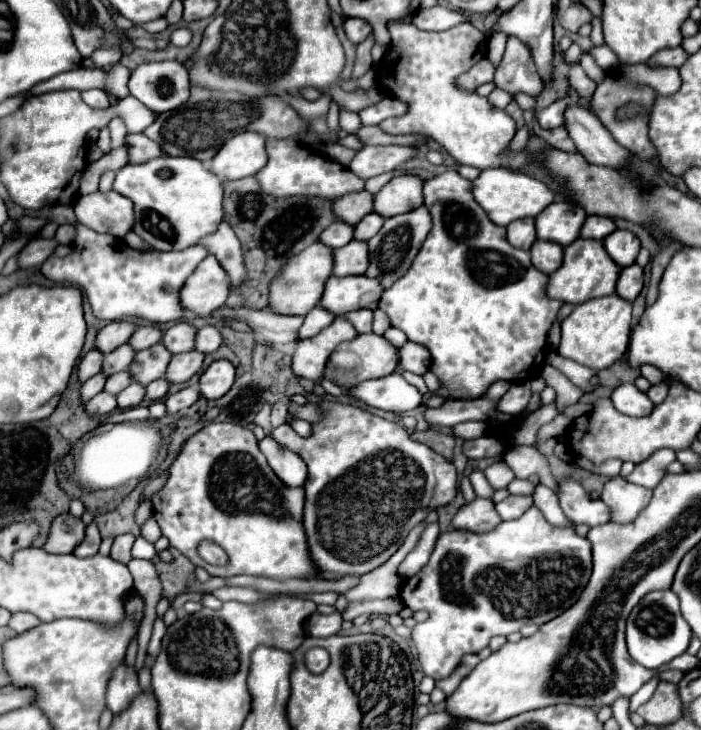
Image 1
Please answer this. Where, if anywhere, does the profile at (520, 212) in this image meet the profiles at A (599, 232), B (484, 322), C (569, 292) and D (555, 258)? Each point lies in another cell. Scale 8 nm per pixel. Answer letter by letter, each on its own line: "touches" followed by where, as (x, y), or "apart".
A: apart
B: touches (483, 209)
C: apart
D: apart

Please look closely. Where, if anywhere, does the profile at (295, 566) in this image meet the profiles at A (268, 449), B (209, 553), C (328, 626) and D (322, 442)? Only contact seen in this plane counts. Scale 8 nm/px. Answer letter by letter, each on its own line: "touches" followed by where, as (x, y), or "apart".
A: touches (273, 469)
B: touches (219, 546)
C: apart
D: touches (306, 534)

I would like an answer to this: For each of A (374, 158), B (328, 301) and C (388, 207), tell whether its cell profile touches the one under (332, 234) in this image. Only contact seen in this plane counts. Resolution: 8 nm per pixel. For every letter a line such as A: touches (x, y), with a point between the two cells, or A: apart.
A: apart
B: apart
C: apart

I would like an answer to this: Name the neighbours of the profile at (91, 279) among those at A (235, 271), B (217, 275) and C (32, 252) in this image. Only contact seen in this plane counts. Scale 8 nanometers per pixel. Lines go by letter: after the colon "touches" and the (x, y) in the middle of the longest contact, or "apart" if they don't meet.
A: touches (204, 247)
B: touches (183, 284)
C: touches (45, 260)

